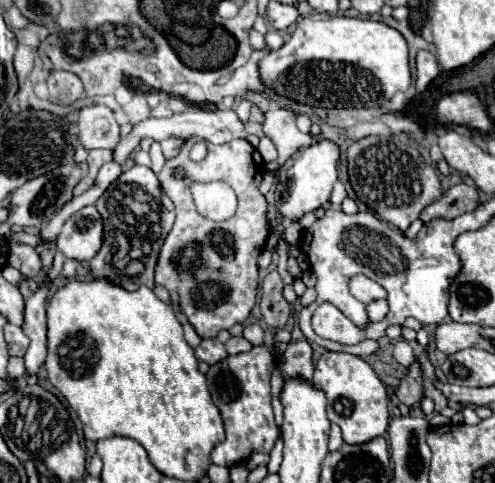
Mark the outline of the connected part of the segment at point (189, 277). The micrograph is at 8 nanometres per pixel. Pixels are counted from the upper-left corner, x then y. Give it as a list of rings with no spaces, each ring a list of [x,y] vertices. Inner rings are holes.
[[[189,138],[179,156],[165,162],[159,172],[159,182],[175,204],[177,220],[161,248],[155,282],[167,290],[179,292],[183,312],[201,338],[215,338],[221,330],[229,330],[233,324],[243,324],[255,306],[259,282],[257,256],[263,252],[269,234],[265,224],[267,200],[259,192],[265,166],[261,154],[247,140],[233,140],[221,146],[209,144],[207,156],[201,162],[193,162],[189,152],[197,142],[197,138]],[[177,168],[185,172],[183,178],[175,176]],[[213,180],[227,182],[237,194],[239,206],[231,220],[211,222],[195,210],[189,184]]]

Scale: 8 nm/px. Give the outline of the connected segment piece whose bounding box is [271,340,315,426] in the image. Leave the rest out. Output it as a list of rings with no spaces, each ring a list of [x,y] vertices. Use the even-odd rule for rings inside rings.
[[[307,340],[291,342],[287,350],[283,352],[279,364],[273,370],[271,376],[271,404],[275,410],[275,420],[281,426],[283,422],[283,404],[281,404],[281,390],[285,380],[289,378],[303,378],[305,382],[311,382],[313,378],[313,348]]]

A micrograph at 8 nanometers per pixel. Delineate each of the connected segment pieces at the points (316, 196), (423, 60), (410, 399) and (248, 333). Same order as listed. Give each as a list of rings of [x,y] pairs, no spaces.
[[[329,140],[317,142],[317,144],[313,144],[311,148],[293,154],[293,156],[281,166],[281,170],[279,170],[279,184],[281,184],[281,188],[275,188],[275,206],[277,206],[277,212],[279,212],[283,218],[301,220],[307,212],[313,212],[313,210],[325,206],[325,204],[329,202],[329,194],[331,194],[333,184],[337,182],[337,162],[339,162],[339,148],[337,148],[333,142],[329,142]]]
[[[419,50],[415,60],[417,60],[417,82],[415,82],[415,88],[417,88],[417,92],[423,92],[425,86],[429,86],[429,82],[433,78],[437,78],[439,64],[437,64],[437,58],[427,50]]]
[[[415,362],[411,368],[409,368],[409,376],[399,384],[399,388],[397,388],[397,398],[399,398],[399,402],[403,402],[405,406],[413,406],[413,404],[417,404],[419,400],[421,400],[421,396],[423,396],[423,384],[421,384],[421,380],[419,380],[419,376],[417,376],[417,368],[419,364]]]
[[[251,324],[251,326],[245,326],[245,332],[243,336],[253,344],[253,346],[259,346],[263,344],[263,330],[259,324]]]

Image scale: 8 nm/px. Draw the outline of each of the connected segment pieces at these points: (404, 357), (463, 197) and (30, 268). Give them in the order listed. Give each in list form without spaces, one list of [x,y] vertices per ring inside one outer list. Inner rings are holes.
[[[399,340],[395,344],[395,360],[403,366],[411,366],[415,362],[415,356],[413,356],[413,350],[411,346],[405,342],[405,340]]]
[[[455,184],[451,186],[439,200],[435,200],[435,204],[429,204],[423,212],[421,212],[421,220],[429,222],[433,218],[457,218],[465,212],[471,212],[475,206],[479,204],[479,196],[473,190],[473,186],[467,184]]]
[[[9,244],[9,264],[17,268],[25,278],[35,278],[41,272],[41,258],[27,244]]]

